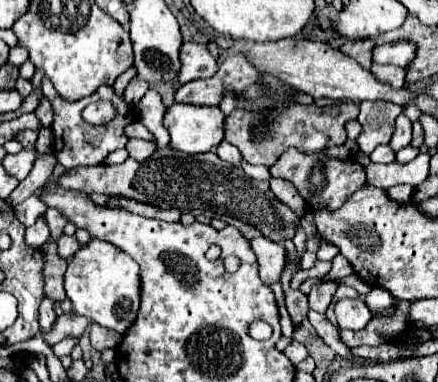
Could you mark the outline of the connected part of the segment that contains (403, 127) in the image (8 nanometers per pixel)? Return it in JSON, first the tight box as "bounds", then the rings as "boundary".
{"bounds":[389,114,411,152],"boundary":[[[399,114],[397,116],[397,128],[395,128],[395,134],[393,134],[389,144],[397,152],[403,146],[407,146],[409,142],[411,142],[411,120],[405,114]]]}

